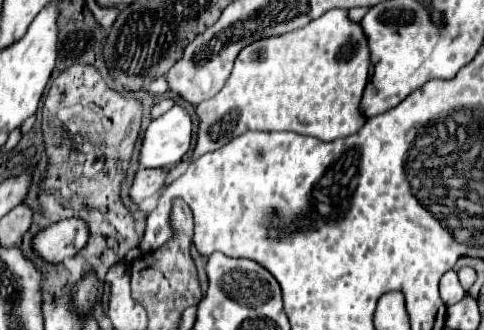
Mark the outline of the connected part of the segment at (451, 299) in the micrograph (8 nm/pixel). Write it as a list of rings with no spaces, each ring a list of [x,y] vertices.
[[[448,271],[442,279],[440,279],[440,295],[444,299],[446,305],[452,305],[452,303],[458,303],[464,295],[464,289],[458,281],[458,275],[456,271]]]

